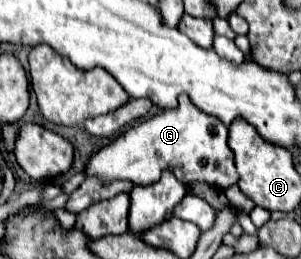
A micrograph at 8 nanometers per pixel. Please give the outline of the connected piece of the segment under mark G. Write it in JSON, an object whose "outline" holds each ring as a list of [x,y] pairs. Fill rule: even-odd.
{"outline":[[[181,96],[177,108],[165,110],[135,128],[129,128],[117,140],[95,152],[85,164],[85,176],[97,178],[101,184],[129,180],[133,186],[147,186],[157,182],[163,170],[175,174],[183,184],[207,182],[221,190],[239,180],[227,146],[227,128],[219,118],[195,108],[187,96]]]}

